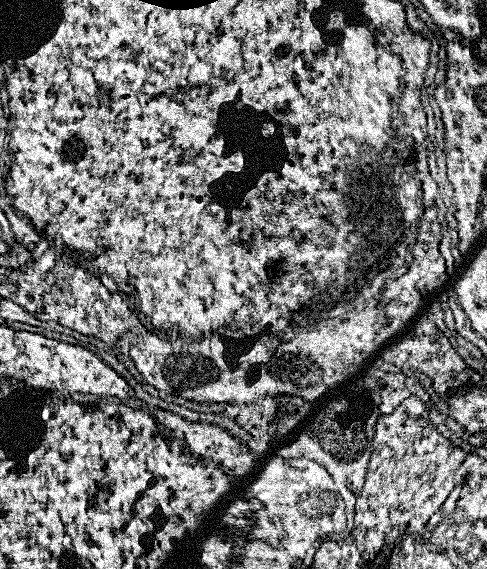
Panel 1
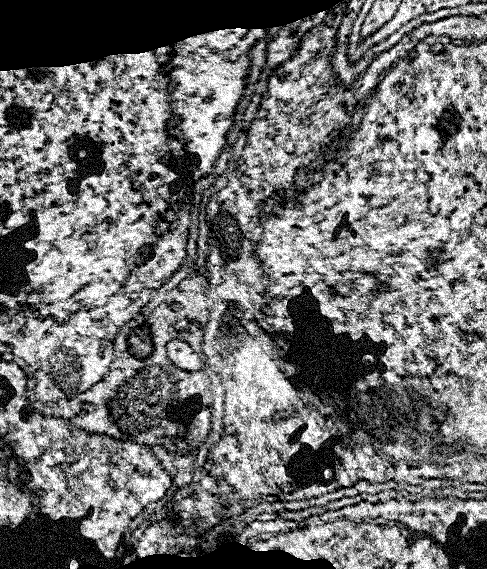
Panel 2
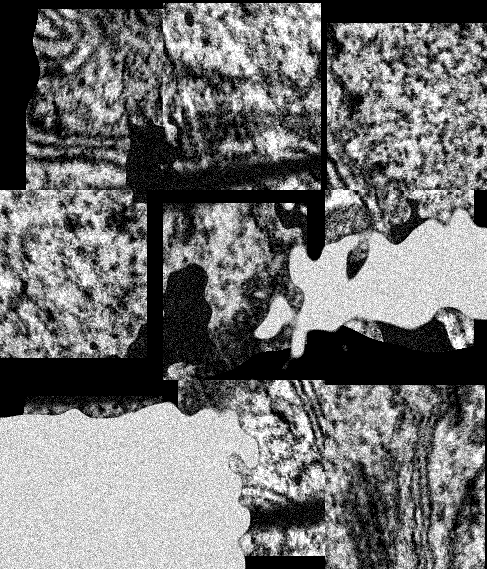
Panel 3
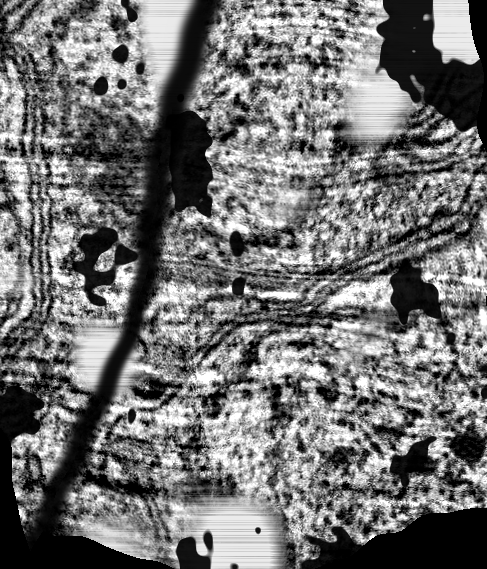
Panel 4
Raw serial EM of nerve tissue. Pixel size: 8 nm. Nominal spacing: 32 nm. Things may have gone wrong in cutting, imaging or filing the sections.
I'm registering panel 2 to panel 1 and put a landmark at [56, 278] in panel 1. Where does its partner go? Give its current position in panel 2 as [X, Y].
[322, 103]

